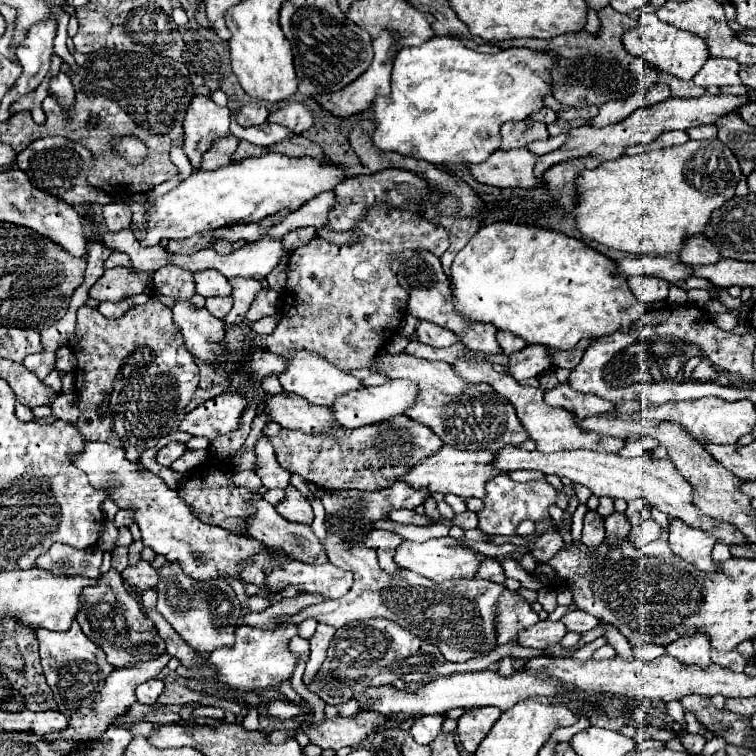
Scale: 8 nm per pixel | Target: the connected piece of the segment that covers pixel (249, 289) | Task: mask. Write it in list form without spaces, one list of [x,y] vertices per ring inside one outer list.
[[[231,278],[231,284],[233,284],[233,294],[231,294],[233,296],[233,308],[223,318],[223,322],[239,324],[245,320],[249,306],[253,304],[255,296],[263,290],[263,286],[255,278]]]

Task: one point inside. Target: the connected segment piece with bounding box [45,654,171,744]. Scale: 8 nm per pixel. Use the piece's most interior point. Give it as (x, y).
(118, 694)

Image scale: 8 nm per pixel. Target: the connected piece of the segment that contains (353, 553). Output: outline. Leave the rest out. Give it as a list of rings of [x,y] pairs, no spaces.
[[[327,532],[325,548],[331,564],[355,574],[355,584],[347,596],[309,606],[297,616],[289,618],[289,624],[299,624],[305,618],[315,618],[317,622],[341,628],[355,620],[387,618],[407,628],[417,638],[437,646],[449,662],[465,662],[477,656],[487,656],[495,650],[495,614],[499,596],[505,590],[503,584],[489,580],[445,580],[441,584],[435,584],[433,580],[427,580],[411,570],[397,570],[395,574],[387,574],[379,568],[377,556],[371,548],[363,544],[349,546],[331,532]]]

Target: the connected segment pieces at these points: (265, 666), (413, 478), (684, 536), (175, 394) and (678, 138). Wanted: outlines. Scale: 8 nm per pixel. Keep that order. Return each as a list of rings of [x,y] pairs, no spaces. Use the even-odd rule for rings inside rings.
[[[297,626],[287,628],[273,628],[273,630],[259,630],[259,628],[239,628],[235,630],[235,642],[233,646],[221,646],[213,650],[207,658],[211,676],[199,678],[199,682],[217,682],[223,686],[229,686],[231,690],[239,692],[255,692],[279,686],[283,680],[287,680],[293,674],[297,656],[289,652],[287,642],[297,634]]]
[[[443,444],[441,450],[423,458],[417,466],[409,470],[409,474],[401,476],[399,480],[409,484],[415,490],[427,490],[431,494],[441,492],[441,494],[455,494],[461,498],[467,498],[467,496],[483,498],[483,492],[485,492],[483,484],[487,482],[487,478],[501,474],[501,472],[495,472],[495,468],[487,468],[487,464],[491,464],[491,456],[493,452],[489,450],[473,452],[473,450],[459,450],[459,448]]]
[[[669,518],[669,546],[671,550],[693,564],[695,568],[703,572],[713,572],[717,566],[711,560],[711,550],[713,550],[715,538],[707,536],[705,532],[699,532],[695,528],[689,528],[681,520]]]
[[[151,296],[147,304],[133,306],[121,318],[105,318],[97,308],[81,306],[77,312],[77,330],[79,344],[73,348],[77,358],[75,368],[75,392],[79,400],[79,420],[75,422],[77,430],[85,440],[107,442],[111,446],[121,446],[127,454],[127,460],[139,462],[143,450],[157,446],[161,438],[173,432],[179,414],[189,404],[197,384],[199,368],[195,356],[187,352],[175,324],[171,320],[171,308],[159,302],[157,296]]]
[[[673,130],[673,132],[665,132],[663,136],[659,136],[655,142],[651,142],[649,146],[643,146],[643,152],[651,152],[651,150],[661,150],[667,146],[677,146],[689,140],[689,134],[685,130]]]

